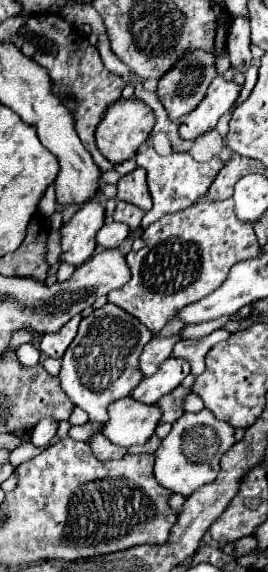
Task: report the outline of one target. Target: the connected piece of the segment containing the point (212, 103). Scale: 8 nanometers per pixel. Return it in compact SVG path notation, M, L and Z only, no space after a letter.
M217 75L209 85L207 95L199 103L199 107L181 121L181 129L179 129L181 137L195 139L205 131L211 131L217 125L219 117L233 109L239 91L241 91L239 83L225 79L225 75Z

